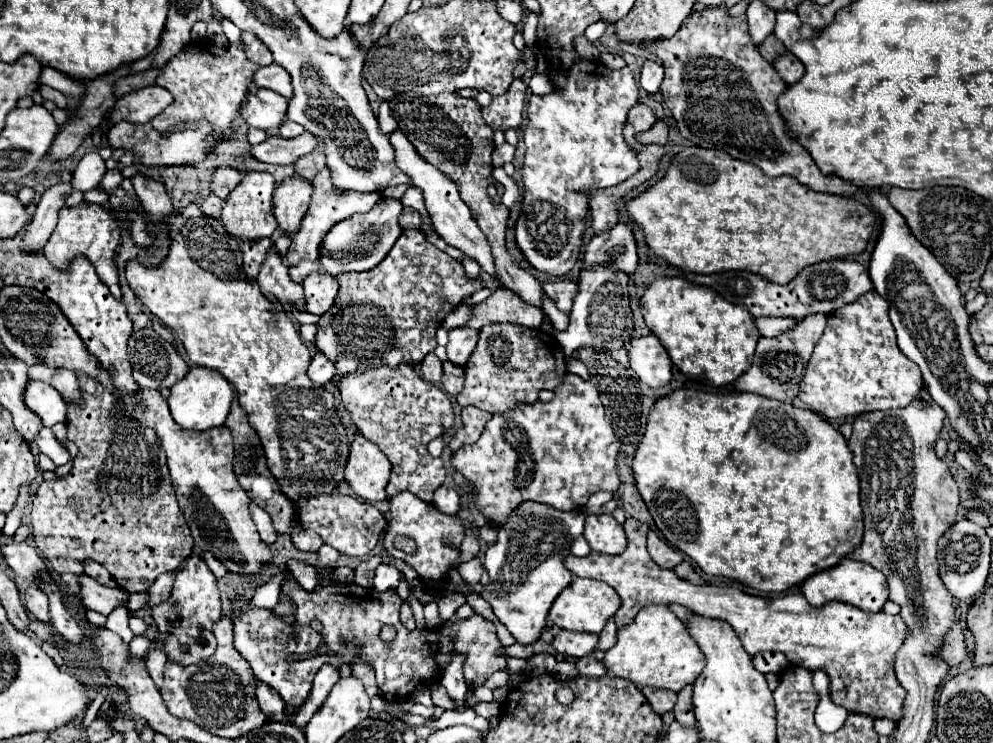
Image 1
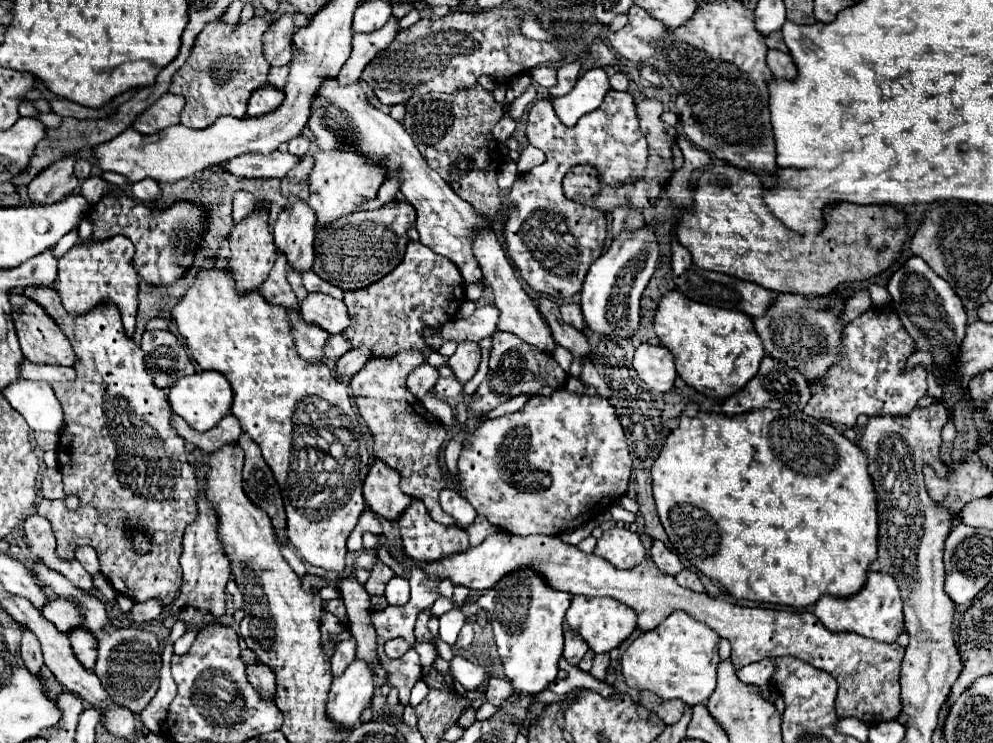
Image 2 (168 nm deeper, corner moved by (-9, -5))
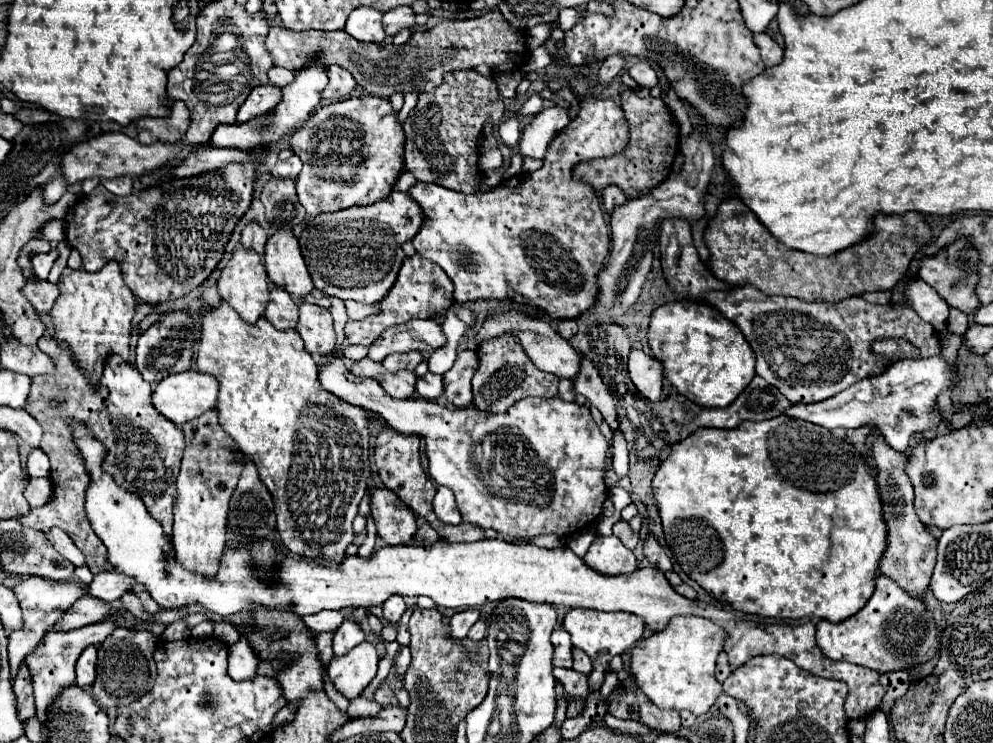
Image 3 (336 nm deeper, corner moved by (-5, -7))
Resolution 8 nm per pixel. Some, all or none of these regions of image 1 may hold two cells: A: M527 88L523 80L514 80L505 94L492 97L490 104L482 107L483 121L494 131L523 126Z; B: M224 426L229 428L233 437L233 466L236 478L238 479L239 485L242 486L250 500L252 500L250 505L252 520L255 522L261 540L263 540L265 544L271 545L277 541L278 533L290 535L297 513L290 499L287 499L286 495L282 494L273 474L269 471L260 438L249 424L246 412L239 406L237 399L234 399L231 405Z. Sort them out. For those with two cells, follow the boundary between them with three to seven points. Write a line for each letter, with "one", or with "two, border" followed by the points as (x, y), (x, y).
A: one
B: two, border (251, 501), (270, 517), (272, 526), (278, 532)

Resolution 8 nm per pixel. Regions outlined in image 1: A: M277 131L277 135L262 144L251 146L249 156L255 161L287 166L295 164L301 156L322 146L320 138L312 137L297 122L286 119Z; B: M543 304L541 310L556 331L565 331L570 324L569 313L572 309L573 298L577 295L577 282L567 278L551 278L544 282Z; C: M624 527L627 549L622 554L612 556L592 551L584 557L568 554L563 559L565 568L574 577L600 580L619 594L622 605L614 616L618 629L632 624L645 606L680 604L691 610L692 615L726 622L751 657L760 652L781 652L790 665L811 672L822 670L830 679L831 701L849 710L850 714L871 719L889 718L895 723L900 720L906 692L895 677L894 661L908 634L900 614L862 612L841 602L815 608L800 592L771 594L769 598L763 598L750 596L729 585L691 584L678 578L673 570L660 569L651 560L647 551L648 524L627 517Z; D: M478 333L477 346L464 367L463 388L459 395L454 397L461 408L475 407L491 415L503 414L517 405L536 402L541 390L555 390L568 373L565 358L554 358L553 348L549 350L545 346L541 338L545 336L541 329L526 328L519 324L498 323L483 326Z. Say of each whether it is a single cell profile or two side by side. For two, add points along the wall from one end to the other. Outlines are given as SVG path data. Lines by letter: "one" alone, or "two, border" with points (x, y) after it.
A: two, border (305, 132), (303, 131), (294, 137), (286, 138), (280, 137), (277, 133)
B: two, border (545, 295), (561, 311), (568, 315)
C: one
D: one

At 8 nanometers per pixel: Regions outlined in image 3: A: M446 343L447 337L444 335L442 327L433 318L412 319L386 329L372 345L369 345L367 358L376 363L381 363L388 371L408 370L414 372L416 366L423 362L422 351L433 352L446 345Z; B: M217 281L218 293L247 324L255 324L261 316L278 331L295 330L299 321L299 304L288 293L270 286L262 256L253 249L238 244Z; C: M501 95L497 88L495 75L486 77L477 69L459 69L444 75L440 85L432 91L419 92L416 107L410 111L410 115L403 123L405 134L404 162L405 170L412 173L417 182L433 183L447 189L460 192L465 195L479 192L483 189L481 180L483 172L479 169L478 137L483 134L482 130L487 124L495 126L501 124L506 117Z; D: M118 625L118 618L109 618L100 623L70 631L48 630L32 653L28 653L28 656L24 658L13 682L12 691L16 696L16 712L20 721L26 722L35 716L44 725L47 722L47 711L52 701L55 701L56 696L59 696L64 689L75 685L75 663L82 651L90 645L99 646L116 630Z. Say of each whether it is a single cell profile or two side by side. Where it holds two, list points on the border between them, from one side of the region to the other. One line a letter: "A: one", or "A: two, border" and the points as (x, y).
A: two, border (420, 352), (418, 350), (410, 350), (388, 354), (381, 362)
B: two, border (270, 286), (267, 301), (263, 316)
C: one
D: two, border (23, 664), (30, 674), (35, 715)

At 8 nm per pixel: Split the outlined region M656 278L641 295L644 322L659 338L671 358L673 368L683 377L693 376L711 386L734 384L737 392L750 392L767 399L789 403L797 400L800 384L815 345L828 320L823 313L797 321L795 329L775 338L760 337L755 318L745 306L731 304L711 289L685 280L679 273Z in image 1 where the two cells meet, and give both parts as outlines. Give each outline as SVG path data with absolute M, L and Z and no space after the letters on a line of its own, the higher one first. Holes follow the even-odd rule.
M679 273L656 278L641 295L644 322L659 338L671 358L673 368L683 377L693 376L711 386L734 383L751 367L759 341L755 318L745 306L731 304L711 289L685 280Z
M823 313L810 314L797 321L795 329L780 334L775 338L759 337L751 367L737 380L734 380L734 389L737 392L750 392L764 396L767 399L779 400L789 403L797 400L800 384L805 375L807 363L815 345L819 342L827 325L828 315Z

